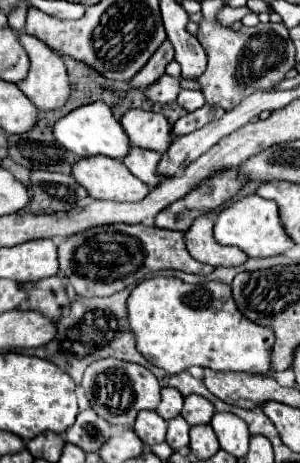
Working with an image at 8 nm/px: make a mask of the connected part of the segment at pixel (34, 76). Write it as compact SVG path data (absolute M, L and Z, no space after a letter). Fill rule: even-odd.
M20 33L18 37L30 59L26 79L16 83L18 89L42 111L62 107L70 93L70 83L62 57L32 35Z

